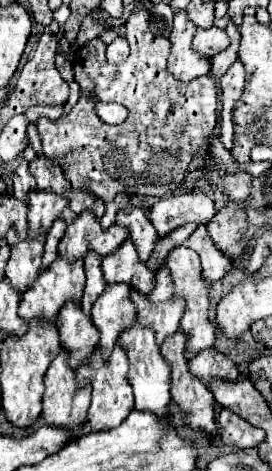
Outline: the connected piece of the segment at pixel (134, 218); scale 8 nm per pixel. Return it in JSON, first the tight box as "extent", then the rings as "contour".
{"extent":[117,206,159,262],"contour":[[[129,206],[117,214],[117,224],[129,228],[129,236],[139,252],[139,258],[143,262],[147,262],[147,258],[159,238],[157,230],[153,228],[153,224],[147,216],[147,210],[143,210],[141,206]]]}

